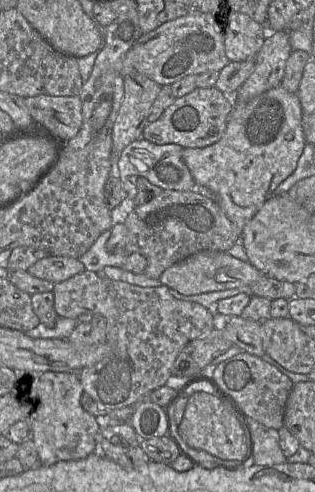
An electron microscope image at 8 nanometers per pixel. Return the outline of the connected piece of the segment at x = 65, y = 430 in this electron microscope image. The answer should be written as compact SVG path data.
M43 372L33 375L30 396L34 409L27 420L31 439L39 455L39 465L50 466L59 461L84 459L99 451L101 419L85 411L81 404L84 394L78 373Z

